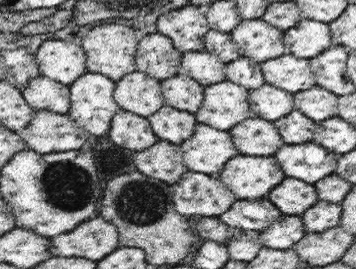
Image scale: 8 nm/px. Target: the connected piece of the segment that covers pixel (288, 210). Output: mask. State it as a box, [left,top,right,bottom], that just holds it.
[267,177,319,216]

